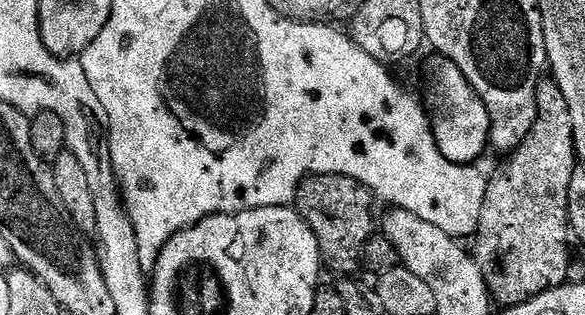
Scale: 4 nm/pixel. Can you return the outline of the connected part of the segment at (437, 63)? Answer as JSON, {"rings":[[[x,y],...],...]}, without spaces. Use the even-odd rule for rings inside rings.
{"rings":[[[432,57],[425,62],[425,86],[429,91],[423,102],[427,107],[429,124],[433,127],[435,144],[443,157],[459,166],[476,163],[476,158],[487,150],[488,145],[488,118],[483,100],[479,100],[467,76],[463,76],[451,60]]]}

